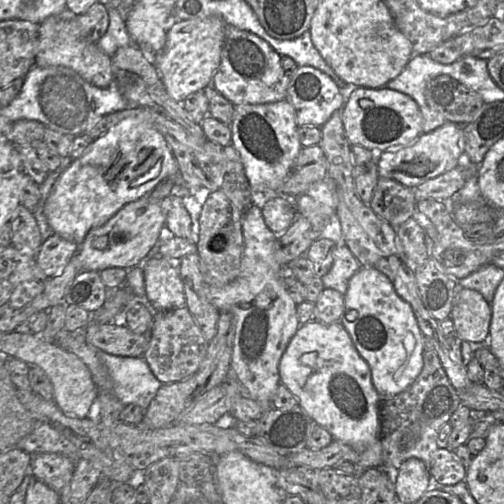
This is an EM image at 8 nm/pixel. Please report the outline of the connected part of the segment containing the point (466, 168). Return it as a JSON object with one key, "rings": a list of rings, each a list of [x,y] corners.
{"rings":[[[461,155],[458,166],[413,188],[416,205],[426,199],[452,200],[450,198],[463,187],[467,180],[476,175],[477,166],[472,164],[465,155]]]}

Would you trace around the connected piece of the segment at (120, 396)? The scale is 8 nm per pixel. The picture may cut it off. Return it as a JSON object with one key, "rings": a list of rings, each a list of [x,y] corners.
{"rings":[[[98,351],[112,383],[112,393],[123,404],[136,404],[146,410],[163,385],[140,357],[115,356]]]}

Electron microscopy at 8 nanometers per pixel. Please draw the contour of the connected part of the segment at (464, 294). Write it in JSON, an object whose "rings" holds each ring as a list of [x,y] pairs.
{"rings":[[[458,288],[450,319],[453,321],[456,336],[471,344],[482,343],[489,334],[490,304],[478,291]]]}

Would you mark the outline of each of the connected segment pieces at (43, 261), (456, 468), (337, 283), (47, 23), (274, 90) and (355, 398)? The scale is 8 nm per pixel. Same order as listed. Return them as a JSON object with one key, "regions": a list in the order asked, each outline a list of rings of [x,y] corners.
{"regions":[[[[53,233],[43,241],[36,261],[47,278],[56,276],[62,271],[75,255],[78,246],[58,234]]],[[[438,447],[438,449],[432,453],[429,474],[438,483],[443,485],[454,485],[464,480],[466,471],[467,470],[451,450]]],[[[336,244],[333,250],[333,263],[330,270],[321,277],[324,288],[337,290],[344,295],[351,277],[361,265],[345,244]]],[[[68,8],[59,16],[50,16],[40,24],[39,51],[35,57],[35,66],[63,66],[74,70],[84,80],[99,88],[109,87],[113,82],[111,57],[97,45],[86,41],[80,36],[75,20],[77,15]]],[[[227,24],[221,61],[211,84],[233,105],[263,104],[287,99],[289,76],[281,65],[281,55],[265,40]]],[[[316,319],[301,324],[281,357],[279,377],[280,382],[297,398],[298,405],[314,423],[325,428],[333,439],[352,446],[360,454],[360,460],[356,465],[361,465],[366,469],[375,467],[386,472],[386,483],[379,492],[379,500],[392,501],[397,498],[395,482],[398,471],[393,466],[383,466],[379,418],[381,397],[373,386],[369,365],[357,352],[350,335],[342,324],[340,322],[325,324]]]]}

